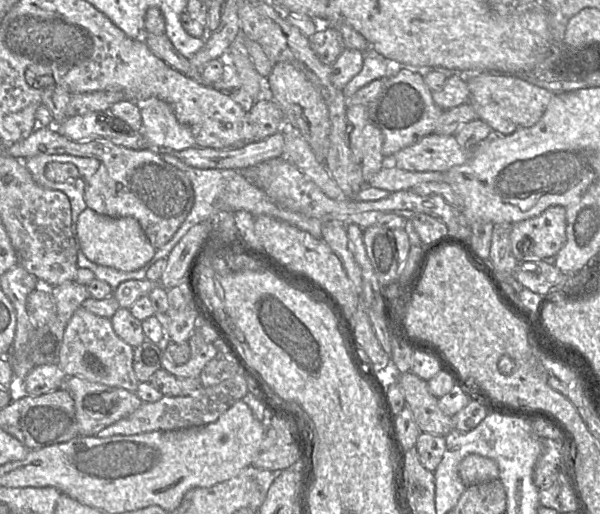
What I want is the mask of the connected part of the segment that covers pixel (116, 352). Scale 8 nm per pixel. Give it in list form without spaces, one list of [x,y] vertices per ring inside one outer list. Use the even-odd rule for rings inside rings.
[[[80,306],[66,325],[58,365],[67,377],[79,376],[91,382],[136,392],[139,381],[133,370],[133,351],[134,348],[115,333],[109,318],[95,315]]]

